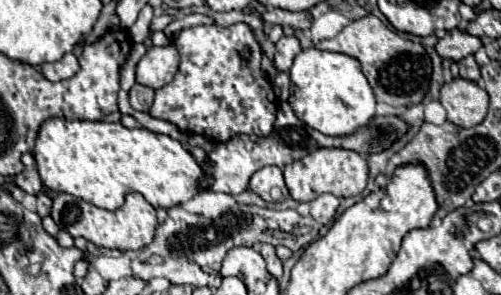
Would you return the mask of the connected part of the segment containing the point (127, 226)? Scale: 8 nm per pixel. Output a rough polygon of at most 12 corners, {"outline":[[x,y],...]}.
{"outline":[[137,192],[113,212],[71,194],[51,218],[99,248],[141,250],[155,236],[155,208]]}

